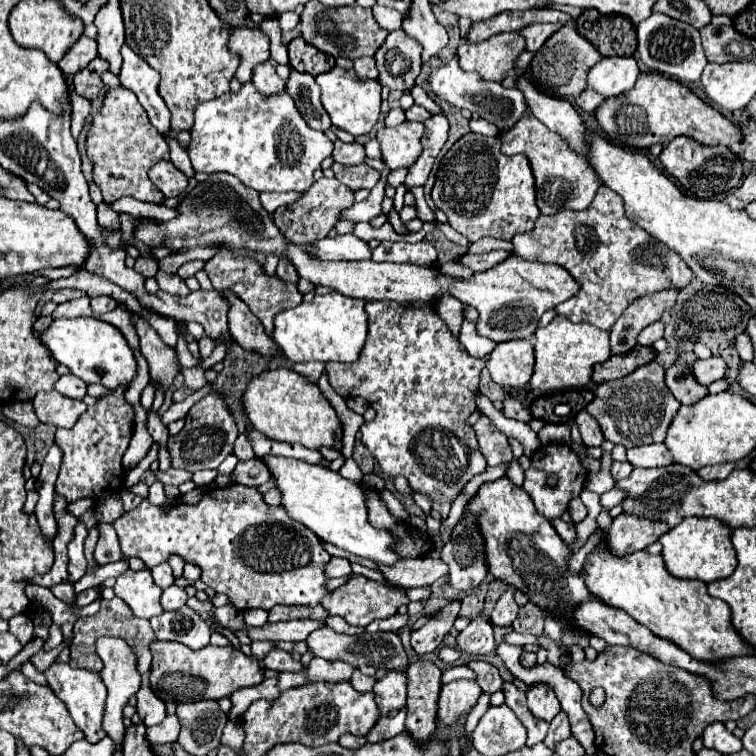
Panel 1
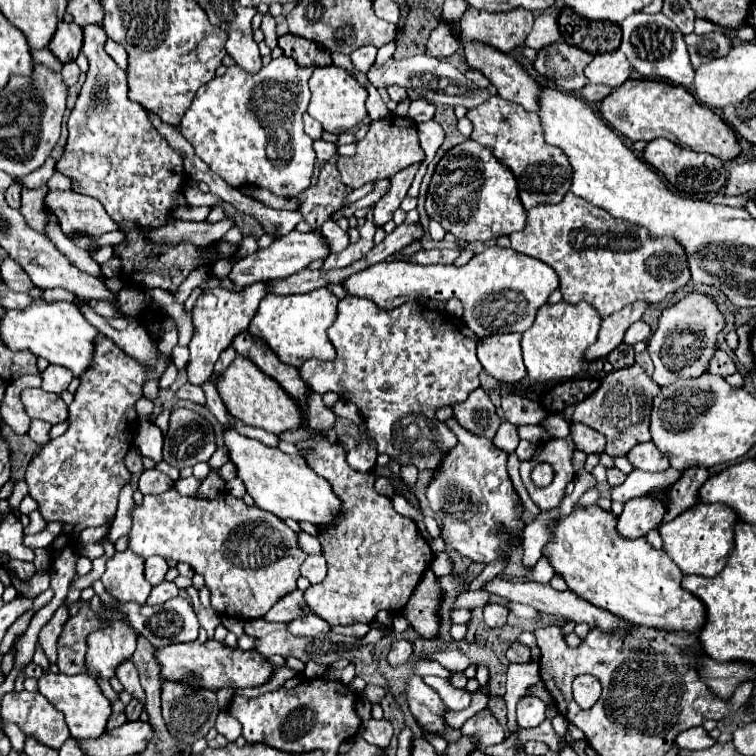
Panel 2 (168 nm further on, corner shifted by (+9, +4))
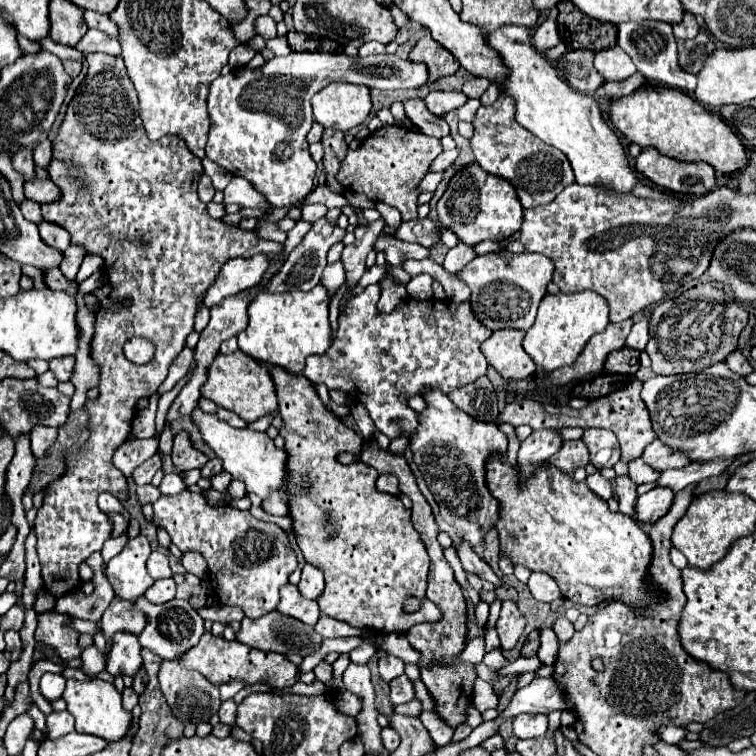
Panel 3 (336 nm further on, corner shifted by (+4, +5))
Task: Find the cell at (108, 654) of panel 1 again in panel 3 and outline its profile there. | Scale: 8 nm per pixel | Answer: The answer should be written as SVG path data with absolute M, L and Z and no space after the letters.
M119 596L113 598L113 602L103 612L103 618L101 618L101 626L107 640L111 640L111 636L121 630L139 634L145 628L145 616L141 616L141 612L133 608L133 604L135 600L121 600Z

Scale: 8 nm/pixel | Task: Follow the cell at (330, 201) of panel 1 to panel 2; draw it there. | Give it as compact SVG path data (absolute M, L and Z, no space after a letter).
M336 155L334 159L330 159L330 161L322 167L316 185L310 185L308 191L304 189L304 193L298 193L298 195L296 195L296 199L298 199L298 211L302 213L304 221L306 221L308 225L312 225L314 229L320 229L322 223L328 221L328 219L332 217L332 213L340 211L342 205L346 203L346 187L344 187L344 183L340 181L340 173L338 173L338 169L336 169L336 159L338 159L338 155Z

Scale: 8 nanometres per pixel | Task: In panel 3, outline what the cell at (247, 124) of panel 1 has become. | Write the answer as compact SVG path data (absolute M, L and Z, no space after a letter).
M291 52L289 56L275 56L273 60L267 60L261 68L255 68L255 70L249 70L249 68L235 68L231 70L227 76L219 76L217 80L213 80L211 84L211 90L209 90L209 98L207 98L207 106L209 106L209 114L211 114L211 128L209 128L209 138L207 138L207 146L205 146L205 152L207 152L207 158L211 158L213 162L217 162L221 168L225 168L227 172L231 174L237 174L237 176L243 176L247 178L255 190L259 194L265 196L265 200L273 206L273 208L283 208L283 206L291 206L299 200L303 200L311 190L313 190L313 178L315 178L315 162L313 158L309 156L309 144L307 144L307 132L311 130L313 126L313 112L311 112L311 98L315 92L319 92L321 88L325 88L327 84L331 82L349 82L349 84L363 84L367 88L379 88L379 90L397 90L397 88L419 88L419 86L425 86L429 78L429 72L425 68L425 64L415 64L411 60L401 60L399 56L395 54L379 54L379 56L367 56L367 58L351 58L347 54L329 54L329 52Z

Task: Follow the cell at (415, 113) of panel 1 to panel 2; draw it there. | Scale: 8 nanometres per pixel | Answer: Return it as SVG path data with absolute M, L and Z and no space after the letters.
M418 99L418 101L410 101L410 109L408 109L408 119L412 119L414 123L422 123L434 117L434 105Z

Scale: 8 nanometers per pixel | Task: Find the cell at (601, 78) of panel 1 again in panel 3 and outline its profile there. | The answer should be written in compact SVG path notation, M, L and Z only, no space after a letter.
M619 46L595 52L595 68L605 80L625 80L635 74L635 64Z

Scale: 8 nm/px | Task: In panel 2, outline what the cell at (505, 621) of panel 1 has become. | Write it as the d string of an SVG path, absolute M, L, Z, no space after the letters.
M498 603L484 605L484 623L488 627L502 627L506 623L506 617L508 617L508 609L504 605Z

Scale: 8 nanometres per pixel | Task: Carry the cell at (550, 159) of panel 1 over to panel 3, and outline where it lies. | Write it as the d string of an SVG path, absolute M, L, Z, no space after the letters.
M499 96L491 106L481 106L473 118L475 134L471 138L471 150L475 162L489 174L505 178L517 192L523 208L533 208L551 202L565 186L575 182L573 170L565 154L543 140L537 140L529 130L515 122L515 102L511 96Z

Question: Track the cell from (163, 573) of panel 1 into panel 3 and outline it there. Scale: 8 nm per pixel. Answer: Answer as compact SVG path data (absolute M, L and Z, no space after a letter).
M153 552L153 554L149 556L149 560L147 560L147 570L149 570L149 574L151 574L153 580L169 578L169 576L173 574L171 568L169 568L169 560L167 560L167 556L161 554L161 552Z

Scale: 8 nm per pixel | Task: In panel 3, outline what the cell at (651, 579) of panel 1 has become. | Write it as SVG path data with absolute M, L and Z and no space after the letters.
M489 456L485 472L489 492L501 504L501 518L497 520L501 556L507 556L511 562L521 564L531 572L549 574L561 588L561 594L575 604L595 606L605 598L623 598L631 604L653 604L659 600L659 594L647 584L647 568L651 560L651 540L647 532L633 518L621 512L611 512L607 502L595 496L585 482L575 482L573 476L559 472L559 468L545 462L519 486L519 466L505 462L503 456Z

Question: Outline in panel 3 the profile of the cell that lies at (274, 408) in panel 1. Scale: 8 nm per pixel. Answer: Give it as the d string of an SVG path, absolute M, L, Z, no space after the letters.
M241 350L215 356L213 364L207 368L207 380L201 386L201 396L215 402L221 408L239 414L247 422L255 422L257 418L277 410L275 384L271 380L269 370L251 360L249 356L245 356Z

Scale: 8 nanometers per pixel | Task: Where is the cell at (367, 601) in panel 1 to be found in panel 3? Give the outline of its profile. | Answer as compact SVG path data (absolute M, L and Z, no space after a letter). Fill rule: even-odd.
M273 368L269 372L275 382L279 416L283 418L279 436L285 440L285 452L289 452L289 484L297 486L297 496L293 496L293 500L287 500L289 516L293 520L293 536L305 556L305 562L321 568L325 574L325 590L319 598L321 612L355 628L365 628L377 636L385 636L391 632L407 634L413 624L441 620L441 610L425 598L429 556L411 524L411 510L405 510L397 496L383 494L375 488L375 480L379 476L375 468L369 468L361 462L351 466L343 466L337 462L337 456L341 452L359 452L363 438L325 408L313 384L305 376L281 372L281 368ZM305 478L307 484L311 484L311 490L303 494L299 484L305 482ZM409 596L415 596L423 602L421 610L415 614L403 612L403 600Z

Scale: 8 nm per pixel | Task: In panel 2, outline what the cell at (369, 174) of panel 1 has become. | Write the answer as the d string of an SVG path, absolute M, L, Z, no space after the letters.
M384 117L384 119L370 123L366 137L358 143L356 155L354 157L342 157L340 155L336 161L336 167L342 175L342 183L346 187L358 189L368 181L392 177L400 169L404 169L412 163L418 163L422 159L424 159L424 151L422 151L420 141L418 141L416 123L408 117Z

